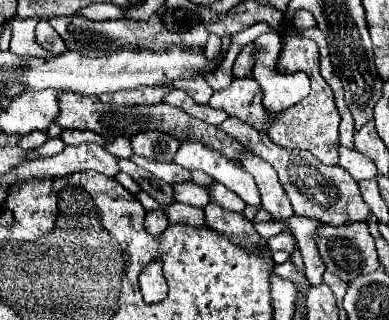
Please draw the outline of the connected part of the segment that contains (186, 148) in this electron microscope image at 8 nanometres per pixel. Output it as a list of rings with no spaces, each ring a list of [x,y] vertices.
[[[184,140],[174,156],[174,162],[186,170],[204,170],[216,182],[236,192],[246,204],[260,206],[260,192],[258,192],[254,178],[236,162],[228,160],[220,152],[210,150],[202,142]]]

